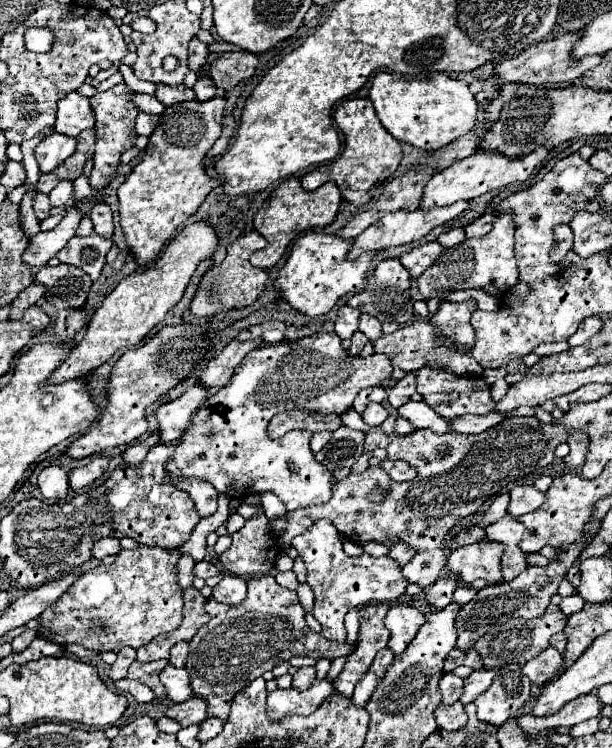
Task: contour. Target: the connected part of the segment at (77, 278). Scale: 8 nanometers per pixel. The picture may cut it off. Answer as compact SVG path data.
M45 265L35 275L35 283L45 285L45 299L61 309L81 307L91 289L89 275L73 265Z

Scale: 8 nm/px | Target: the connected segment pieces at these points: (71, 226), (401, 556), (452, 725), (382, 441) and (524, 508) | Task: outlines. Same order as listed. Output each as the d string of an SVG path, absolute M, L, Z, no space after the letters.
M69 209L67 215L61 219L61 223L45 233L37 233L31 237L31 243L27 251L23 253L23 261L31 267L43 267L51 257L55 257L65 243L75 235L75 229L79 227L81 213L79 209Z
M397 541L397 543L389 545L389 553L387 553L387 557L395 559L395 561L397 561L401 567L403 567L405 563L409 563L413 555L415 555L413 547L409 547L407 543L401 543L401 541Z
M461 701L453 705L439 705L435 709L435 719L437 719L439 729L445 729L445 731L459 731L467 723L467 715L463 711Z
M369 431L369 435L365 435L365 447L363 447L363 453L371 453L379 447L387 447L387 435L381 433L381 431Z
M517 485L509 493L511 493L511 501L509 501L507 511L515 517L525 515L529 511L535 511L545 501L545 493L535 489L533 485Z

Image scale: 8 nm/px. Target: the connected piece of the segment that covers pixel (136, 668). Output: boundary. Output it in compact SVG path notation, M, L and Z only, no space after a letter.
M161 659L161 661L149 661L149 663L141 663L141 661L133 661L131 667L129 667L129 673L127 677L129 679L135 679L143 685L147 685L155 697L163 697L165 695L165 689L159 681L159 673L169 665L169 661Z

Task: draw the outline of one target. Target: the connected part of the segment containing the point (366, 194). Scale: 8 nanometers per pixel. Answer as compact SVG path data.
M345 99L345 101L341 101L339 107L335 109L333 119L345 135L345 149L337 159L305 173L301 177L301 185L303 185L303 189L313 191L327 181L335 181L343 199L353 203L355 207L359 207L359 205L365 205L373 197L375 187L383 179L387 179L389 175L395 173L395 169L401 161L401 143L385 131L385 127L381 125L381 121L377 119L377 115L373 111L371 99Z

